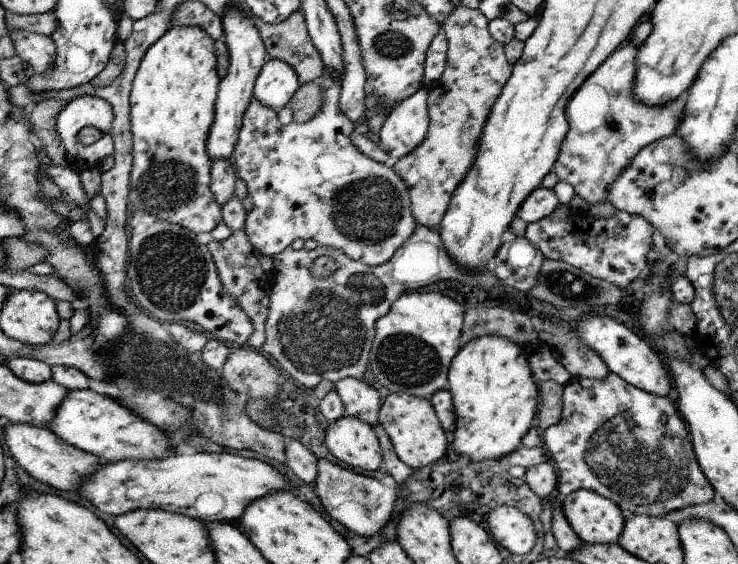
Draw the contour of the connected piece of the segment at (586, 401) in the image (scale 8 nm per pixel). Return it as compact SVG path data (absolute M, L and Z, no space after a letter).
M612 372L604 380L572 377L563 390L560 422L540 436L556 468L557 489L563 498L576 490L590 490L618 504L625 515L654 517L666 517L668 512L714 499L715 489L698 465L691 436L673 398L639 390Z

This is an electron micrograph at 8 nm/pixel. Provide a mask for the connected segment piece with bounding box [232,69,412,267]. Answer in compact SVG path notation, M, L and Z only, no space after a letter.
M325 69L318 83L324 90L324 104L320 114L306 123L292 122L284 126L271 107L263 106L254 97L249 102L232 156L238 178L246 183L254 206L246 216L244 232L258 254L272 258L291 247L296 239L313 239L320 246L340 250L366 266L381 266L401 248L400 238L404 240L412 232L412 226L400 224L401 205L410 204L411 200L408 186L392 167L371 160L352 144L350 134L357 128L340 112L340 82Z

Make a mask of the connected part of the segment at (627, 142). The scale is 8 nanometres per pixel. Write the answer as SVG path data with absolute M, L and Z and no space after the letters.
M626 44L614 50L580 86L566 108L568 135L560 146L553 172L560 182L568 182L575 194L590 205L606 202L608 188L616 181L616 176L632 164L634 156L644 146L660 138L672 137L684 112L688 91L676 100L654 108L648 108L644 102L634 98L632 86L636 78L637 48Z

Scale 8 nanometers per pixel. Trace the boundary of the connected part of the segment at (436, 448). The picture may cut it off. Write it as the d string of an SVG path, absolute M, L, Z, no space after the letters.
M391 393L380 408L378 424L388 434L397 458L413 470L434 464L445 456L450 437L442 429L429 399Z

